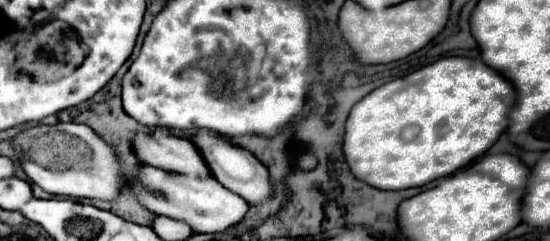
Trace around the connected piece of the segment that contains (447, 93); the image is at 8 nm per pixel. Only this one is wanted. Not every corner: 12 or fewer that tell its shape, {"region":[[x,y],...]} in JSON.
{"region":[[440,58],[352,108],[344,156],[374,188],[484,156],[514,88]]}

